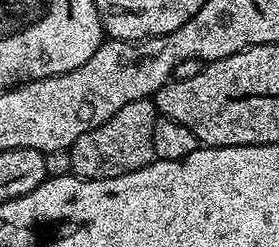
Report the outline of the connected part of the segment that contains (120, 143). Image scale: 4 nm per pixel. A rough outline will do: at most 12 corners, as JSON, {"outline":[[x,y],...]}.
{"outline":[[151,99],[132,100],[70,145],[80,178],[124,176],[155,161]]}

